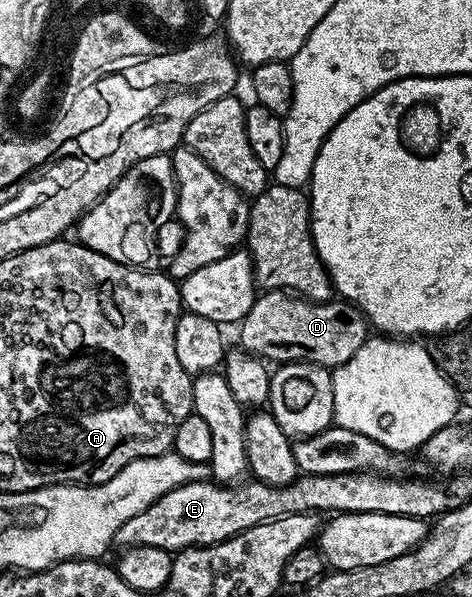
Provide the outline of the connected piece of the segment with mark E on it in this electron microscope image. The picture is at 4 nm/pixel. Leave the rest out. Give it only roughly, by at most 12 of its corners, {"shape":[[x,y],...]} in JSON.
{"shape":[[383,474],[187,482],[118,528],[179,552],[287,514],[435,519],[454,499]]}

